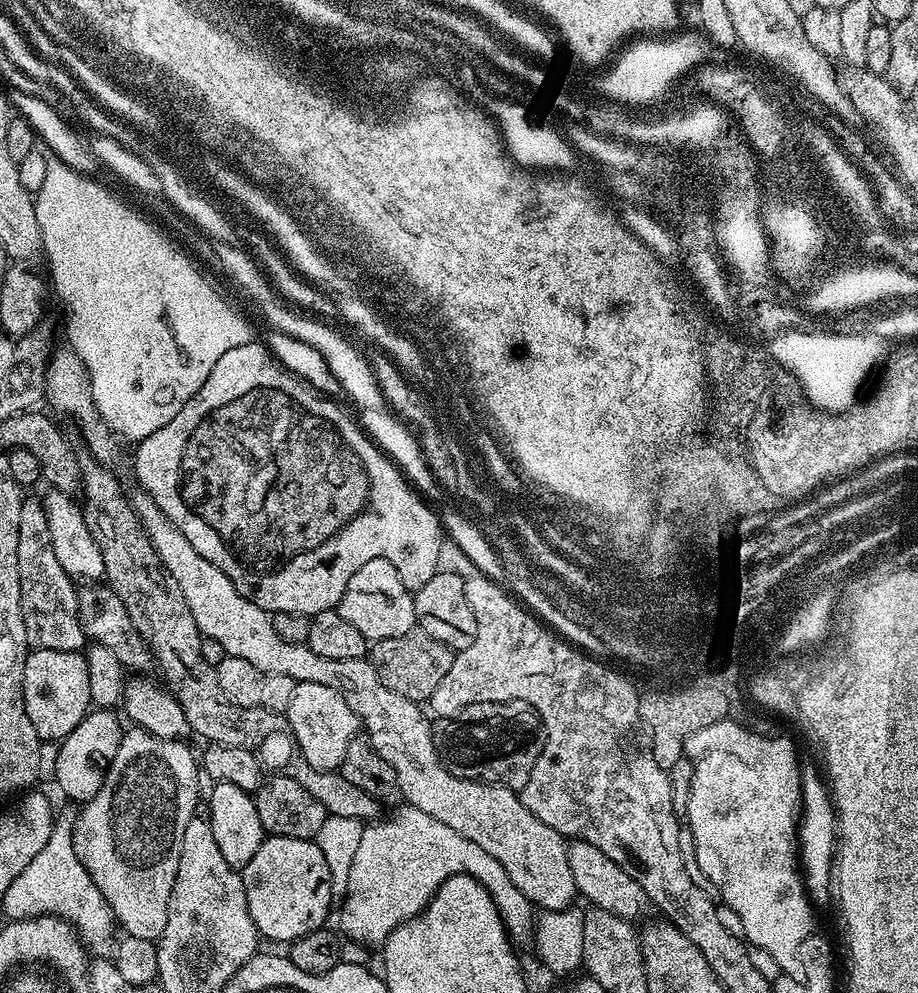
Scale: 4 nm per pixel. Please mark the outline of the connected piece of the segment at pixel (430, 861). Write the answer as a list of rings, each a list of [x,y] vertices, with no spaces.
[[[403,807],[397,810],[393,820],[380,818],[365,823],[354,862],[350,865],[348,892],[339,905],[339,931],[360,944],[383,945],[399,924],[423,912],[446,878],[465,875],[474,877],[488,888],[509,937],[516,942],[531,941],[534,906],[524,897],[522,890],[506,878],[506,870],[502,870],[482,846],[450,830],[446,822],[438,822],[438,818],[430,818],[430,814],[422,814],[417,808]]]

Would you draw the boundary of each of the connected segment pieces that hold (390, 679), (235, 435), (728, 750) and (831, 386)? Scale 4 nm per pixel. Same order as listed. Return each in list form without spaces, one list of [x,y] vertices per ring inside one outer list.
[[[419,630],[407,632],[398,638],[377,640],[370,648],[370,659],[378,678],[382,678],[382,686],[390,686],[394,694],[402,694],[402,698],[417,702],[427,702],[434,694],[438,682],[442,682],[450,670],[453,655],[453,649]]]
[[[265,343],[247,344],[246,346],[234,346],[234,350],[226,350],[218,362],[214,362],[214,370],[202,382],[202,390],[162,426],[162,430],[154,430],[150,438],[139,441],[136,448],[136,480],[141,489],[154,498],[158,510],[174,522],[182,534],[186,534],[186,542],[206,558],[206,562],[214,562],[230,582],[234,582],[234,590],[242,594],[254,606],[258,606],[263,612],[293,612],[309,618],[319,612],[331,612],[339,604],[350,578],[366,566],[371,560],[385,560],[398,570],[398,574],[404,579],[404,585],[410,590],[426,586],[430,578],[438,570],[436,564],[436,537],[442,534],[442,520],[435,516],[427,508],[420,492],[402,475],[400,468],[356,424],[336,405],[337,401],[325,398],[317,394],[308,384],[301,382],[281,367]]]
[[[725,718],[714,726],[706,726],[706,730],[698,730],[698,734],[686,742],[684,751],[687,759],[692,759],[686,824],[693,836],[700,836],[704,844],[720,848],[720,856],[724,856],[724,864],[728,864],[728,880],[732,880],[732,884],[728,884],[728,897],[723,903],[740,919],[743,939],[757,953],[765,952],[780,967],[781,973],[799,977],[803,970],[799,947],[814,932],[814,908],[805,891],[798,848],[792,842],[792,814],[797,797],[793,741],[784,736],[759,736],[733,720]]]
[[[817,332],[817,334],[804,334],[802,336],[792,336],[789,340],[784,338],[774,338],[769,345],[766,346],[768,356],[785,371],[790,373],[797,379],[804,389],[805,396],[813,405],[821,411],[826,412],[844,412],[852,407],[859,399],[860,386],[869,374],[870,370],[883,359],[885,350],[880,343],[880,334],[825,334]]]

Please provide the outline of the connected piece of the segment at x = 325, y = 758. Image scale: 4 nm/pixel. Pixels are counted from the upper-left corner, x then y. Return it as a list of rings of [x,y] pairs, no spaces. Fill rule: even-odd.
[[[297,682],[294,694],[286,709],[288,724],[292,727],[292,736],[296,739],[299,755],[314,770],[330,772],[339,769],[342,758],[346,758],[346,746],[357,739],[362,725],[360,718],[346,706],[346,698],[330,686],[318,686],[318,682]]]

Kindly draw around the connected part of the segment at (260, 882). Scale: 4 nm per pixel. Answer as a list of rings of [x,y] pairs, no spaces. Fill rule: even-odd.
[[[268,836],[258,846],[254,858],[242,870],[246,906],[261,937],[287,946],[329,923],[328,911],[334,908],[328,857],[311,840]]]

